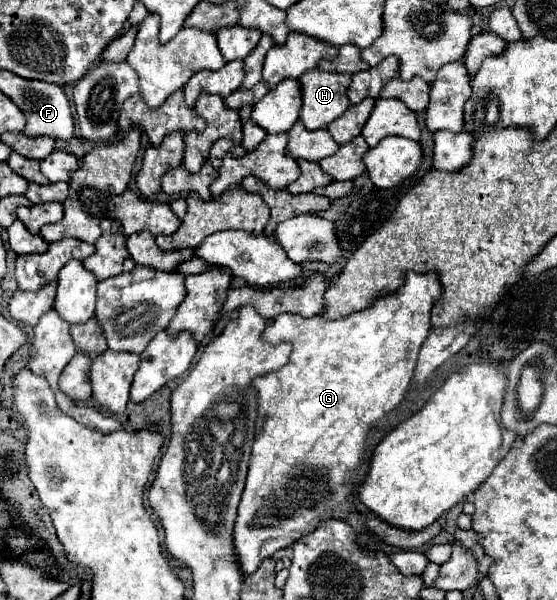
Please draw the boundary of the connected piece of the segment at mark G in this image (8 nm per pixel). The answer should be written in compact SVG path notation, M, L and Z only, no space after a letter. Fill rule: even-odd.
M409 272L405 276L405 286L401 286L395 296L379 298L371 308L343 320L283 314L267 324L261 340L273 346L287 342L293 350L289 362L281 370L253 380L259 404L257 436L251 448L247 482L235 520L235 548L245 576L253 574L265 558L271 558L275 552L313 532L319 522L345 518L345 508L357 490L357 470L363 464L367 436L373 426L403 400L411 382L415 358L431 330L431 308L439 296L441 284L433 272Z

